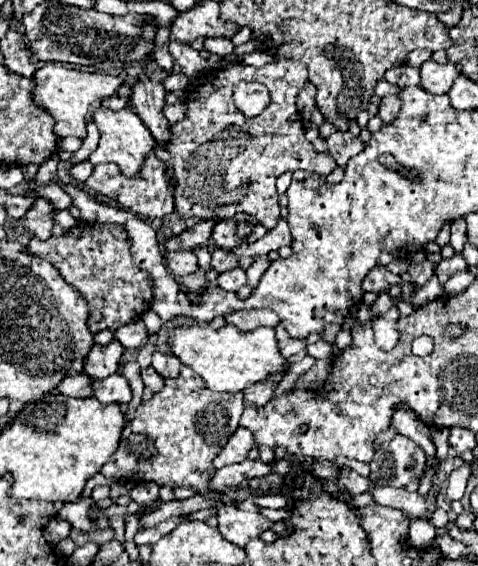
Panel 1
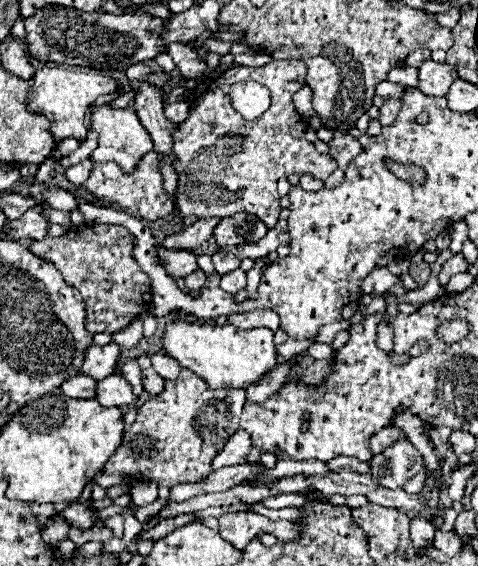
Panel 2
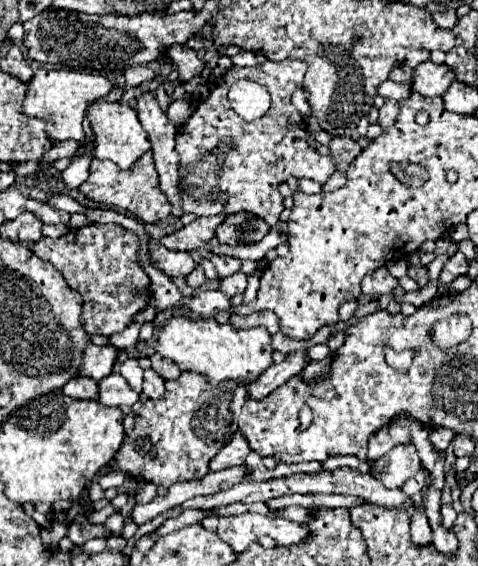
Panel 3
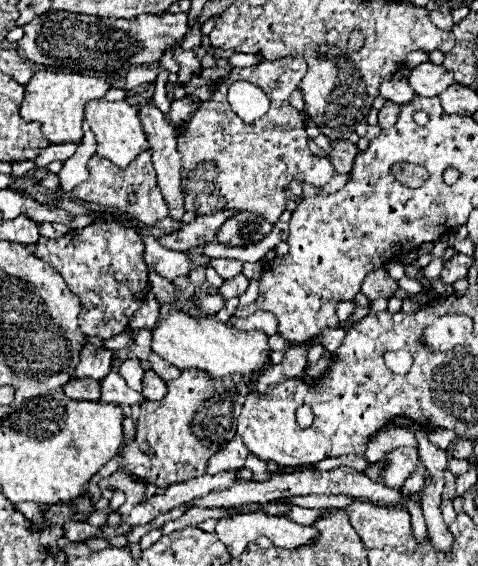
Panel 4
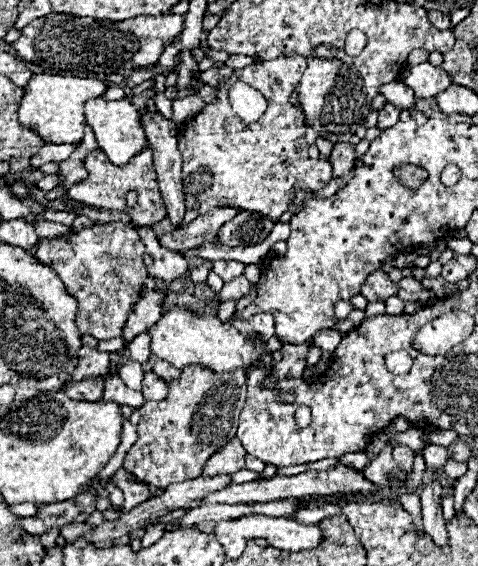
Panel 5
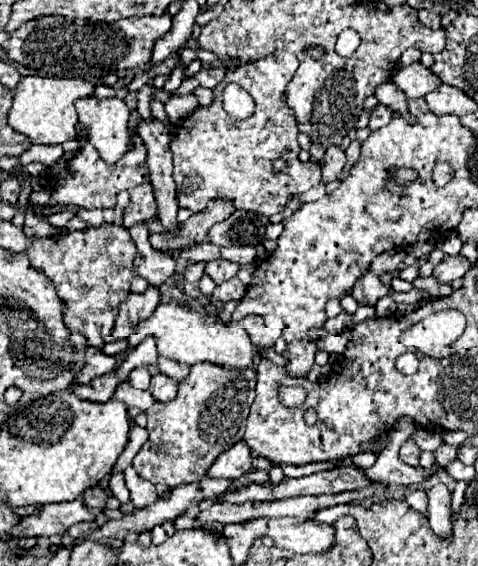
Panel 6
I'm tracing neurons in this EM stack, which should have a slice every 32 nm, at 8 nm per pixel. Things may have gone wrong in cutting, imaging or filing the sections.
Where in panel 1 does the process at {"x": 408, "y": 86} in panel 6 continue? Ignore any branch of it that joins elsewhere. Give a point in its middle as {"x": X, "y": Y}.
{"x": 437, "y": 78}

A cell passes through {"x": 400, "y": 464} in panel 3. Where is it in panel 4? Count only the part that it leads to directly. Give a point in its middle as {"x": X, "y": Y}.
{"x": 402, "y": 462}

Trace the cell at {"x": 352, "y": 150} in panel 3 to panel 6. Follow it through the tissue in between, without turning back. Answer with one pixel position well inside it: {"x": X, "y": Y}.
{"x": 335, "y": 157}

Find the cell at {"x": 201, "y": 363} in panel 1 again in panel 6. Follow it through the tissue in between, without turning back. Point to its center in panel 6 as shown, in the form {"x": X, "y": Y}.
{"x": 191, "y": 335}

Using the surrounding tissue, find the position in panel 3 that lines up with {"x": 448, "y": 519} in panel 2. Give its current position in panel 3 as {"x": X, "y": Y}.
{"x": 448, "y": 519}

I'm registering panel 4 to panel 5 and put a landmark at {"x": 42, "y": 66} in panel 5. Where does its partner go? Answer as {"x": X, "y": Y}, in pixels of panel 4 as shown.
{"x": 42, "y": 66}

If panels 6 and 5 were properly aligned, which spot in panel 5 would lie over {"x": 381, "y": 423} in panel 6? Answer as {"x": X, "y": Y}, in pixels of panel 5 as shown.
{"x": 373, "y": 423}

